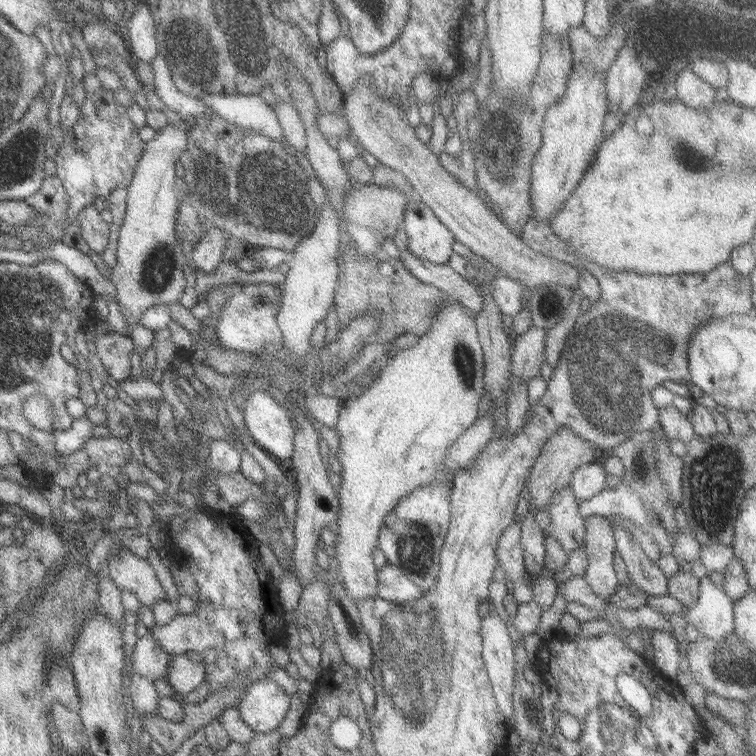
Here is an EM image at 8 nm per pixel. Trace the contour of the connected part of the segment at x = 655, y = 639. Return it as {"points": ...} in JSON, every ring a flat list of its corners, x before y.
{"points":[[651,631,654,667,666,678,674,678,678,675,678,665,682,659,679,645,676,637,672,637,670,633]]}

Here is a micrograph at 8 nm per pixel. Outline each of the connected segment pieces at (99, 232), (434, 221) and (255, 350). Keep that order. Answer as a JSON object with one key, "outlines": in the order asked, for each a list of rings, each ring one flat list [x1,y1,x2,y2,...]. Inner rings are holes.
{"outlines":[[[93,204,84,208,77,215,77,222,86,244,92,251,96,252,96,255,101,255,108,244,109,224,102,220,100,212]],[[411,198,400,227,408,239,408,251,434,265,447,265,455,239,448,228,424,204]],[[247,283,230,294,226,304,221,308,214,332,222,349,258,355,264,349,280,347,283,342,277,318,281,305,281,292,273,285],[258,285,258,286,257,286]]]}

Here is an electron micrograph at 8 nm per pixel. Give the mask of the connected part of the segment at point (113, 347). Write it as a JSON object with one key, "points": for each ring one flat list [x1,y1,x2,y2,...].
{"points":[[116,333,96,336,91,342,93,354,104,365,106,372,118,383,126,381,131,375,130,354,135,345,129,337,122,337]]}

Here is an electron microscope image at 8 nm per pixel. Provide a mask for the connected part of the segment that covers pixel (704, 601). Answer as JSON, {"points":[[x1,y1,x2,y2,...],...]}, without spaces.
{"points":[[709,573,699,580,699,597,694,606,678,615,667,615,671,624,692,624,702,637,721,642,732,635,735,628,734,603,724,594,723,588,712,582]]}

